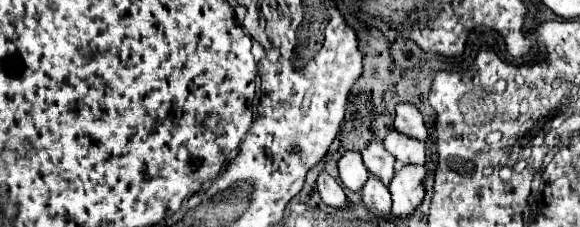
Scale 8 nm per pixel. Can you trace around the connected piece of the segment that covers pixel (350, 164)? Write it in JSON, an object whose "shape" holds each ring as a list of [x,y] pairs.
{"shape":[[[346,152],[338,162],[338,170],[340,170],[340,180],[344,182],[344,186],[354,192],[360,190],[368,178],[368,170],[358,152]]]}

